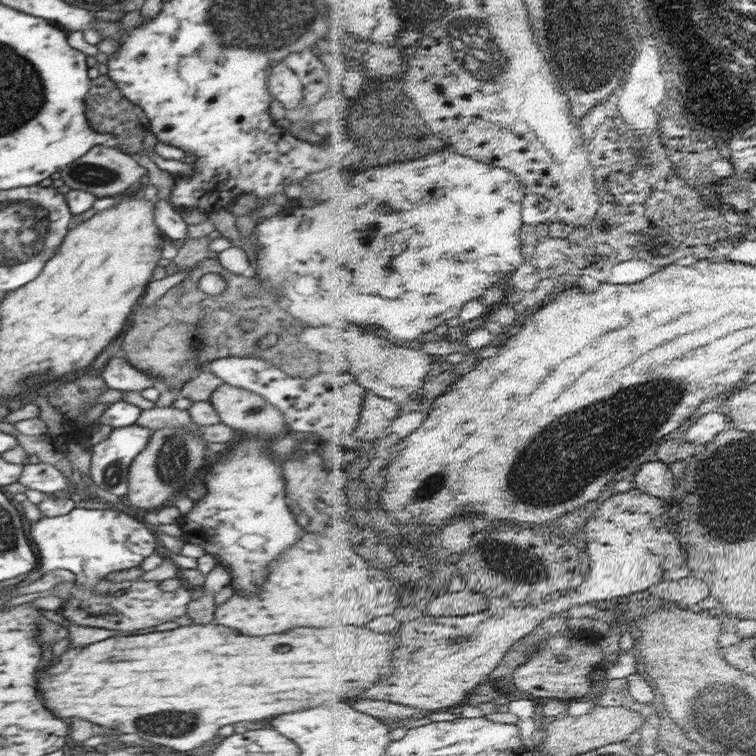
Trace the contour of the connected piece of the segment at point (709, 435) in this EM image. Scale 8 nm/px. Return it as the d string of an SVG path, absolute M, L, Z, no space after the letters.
M724 410L712 412L697 420L683 436L703 447L716 440L728 428L729 422L734 424Z

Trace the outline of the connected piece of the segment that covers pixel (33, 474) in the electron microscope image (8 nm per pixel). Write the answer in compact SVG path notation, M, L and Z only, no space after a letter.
M40 463L24 465L18 481L27 489L63 495L72 489L73 485L68 480L70 478L66 478L56 466Z

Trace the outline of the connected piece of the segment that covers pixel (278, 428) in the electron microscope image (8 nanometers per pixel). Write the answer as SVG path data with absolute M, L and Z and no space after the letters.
M222 383L211 394L209 401L219 414L220 423L233 428L241 434L273 439L274 434L282 432L286 427L282 413L260 395L252 393L250 390Z

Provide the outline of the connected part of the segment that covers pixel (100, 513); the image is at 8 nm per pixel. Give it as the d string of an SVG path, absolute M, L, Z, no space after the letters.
M75 506L68 514L62 516L42 516L31 523L31 535L40 552L40 572L48 574L53 570L69 570L75 574L75 584L81 588L97 586L110 572L140 567L144 558L148 558L156 548L156 535L150 533L143 522L112 509L86 509Z

